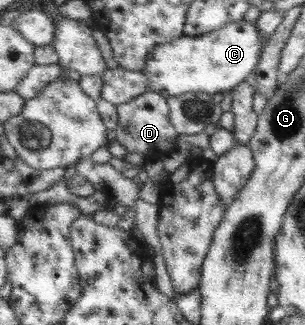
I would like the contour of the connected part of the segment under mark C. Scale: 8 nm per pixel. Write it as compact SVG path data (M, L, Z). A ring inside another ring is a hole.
M257 20L233 21L223 28L199 37L183 35L165 45L159 45L150 56L147 57L147 66L144 73L147 75L148 90L158 92L165 98L181 96L186 92L206 92L207 94L226 94L242 82L248 81L257 71L263 48L267 44L266 38L262 36L262 30L258 29Z

